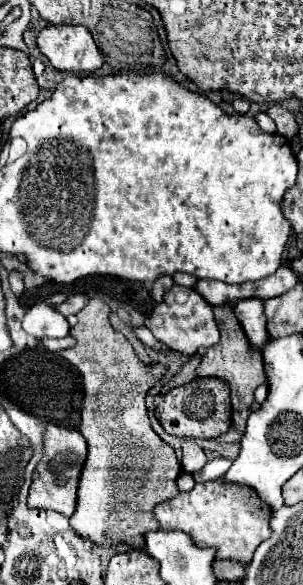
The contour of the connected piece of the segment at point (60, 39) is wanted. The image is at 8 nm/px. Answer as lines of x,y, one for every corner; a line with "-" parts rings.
47,26
39,32
37,46
61,72
95,72
103,66
103,56
85,26

